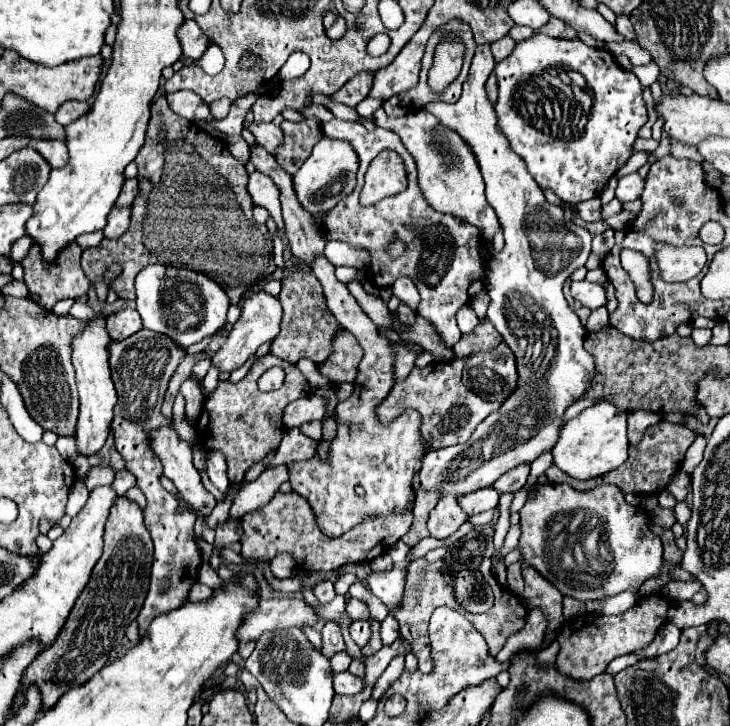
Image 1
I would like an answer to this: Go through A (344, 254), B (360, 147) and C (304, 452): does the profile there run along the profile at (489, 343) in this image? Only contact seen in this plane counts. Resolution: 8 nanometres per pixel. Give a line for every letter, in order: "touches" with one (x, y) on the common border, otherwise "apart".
A: apart
B: touches (457, 340)
C: apart

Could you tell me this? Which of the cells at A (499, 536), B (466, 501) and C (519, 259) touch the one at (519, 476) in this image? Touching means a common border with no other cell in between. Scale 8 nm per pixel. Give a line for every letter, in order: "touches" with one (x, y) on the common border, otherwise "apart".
A: touches (506, 493)
B: touches (494, 490)
C: touches (508, 471)

